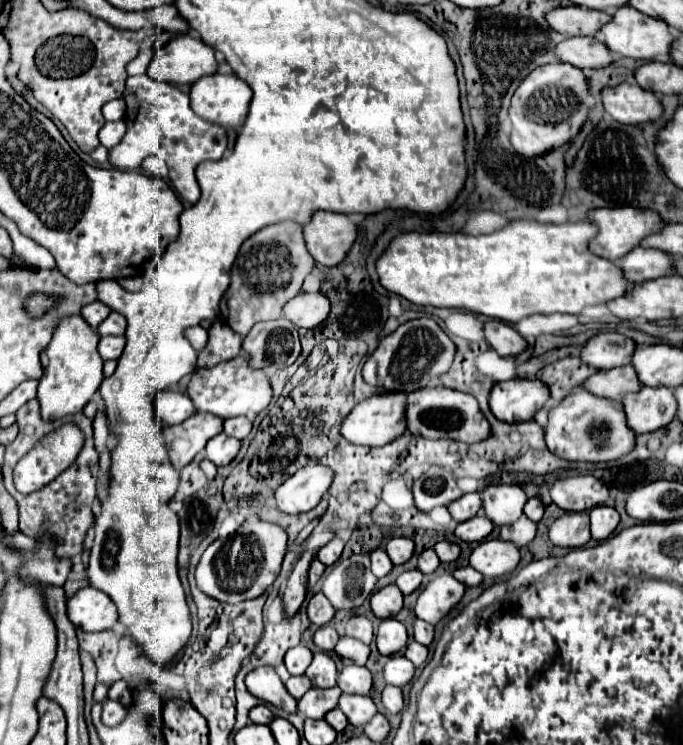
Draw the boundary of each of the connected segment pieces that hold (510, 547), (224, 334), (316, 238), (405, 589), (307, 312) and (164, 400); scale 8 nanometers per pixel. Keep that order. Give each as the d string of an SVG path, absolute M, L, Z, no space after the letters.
M485 540L471 552L471 566L487 578L511 574L519 564L519 548L505 540Z
M217 320L209 328L209 340L203 350L197 352L197 366L199 368L209 368L219 362L235 358L235 354L241 352L241 342L243 338L231 330L225 322Z
M315 212L313 220L303 226L307 250L317 264L337 266L345 260L353 242L357 240L357 224L345 214Z
M411 570L411 572L403 572L399 578L397 578L397 586L403 594L411 594L415 592L423 582L423 574L419 570Z
M299 292L283 308L285 318L289 318L297 328L315 328L329 316L329 298L321 292Z
M173 390L159 392L153 406L155 406L157 420L163 426L181 424L183 420L187 420L195 412L191 398L187 394L183 394L183 392L173 392Z

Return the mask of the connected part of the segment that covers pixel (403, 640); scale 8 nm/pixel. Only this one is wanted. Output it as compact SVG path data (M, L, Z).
M387 618L379 626L375 642L383 656L393 656L407 644L407 630L395 618Z

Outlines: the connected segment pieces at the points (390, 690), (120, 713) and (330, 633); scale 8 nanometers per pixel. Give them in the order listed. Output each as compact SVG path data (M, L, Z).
M385 686L383 690L383 704L391 714L399 714L403 710L403 694L397 686Z
M105 700L103 702L103 712L101 712L101 722L105 726L117 726L125 718L125 706L115 700Z
M321 626L317 632L315 632L315 644L317 644L317 648L321 648L321 650L325 650L325 652L331 652L333 648L335 648L335 644L337 644L337 640L339 640L339 634L335 632L335 628L331 628L331 626Z

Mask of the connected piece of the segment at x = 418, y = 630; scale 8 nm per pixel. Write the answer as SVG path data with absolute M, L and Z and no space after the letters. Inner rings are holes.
M417 620L415 622L415 640L423 646L429 646L435 638L435 628L423 620Z

